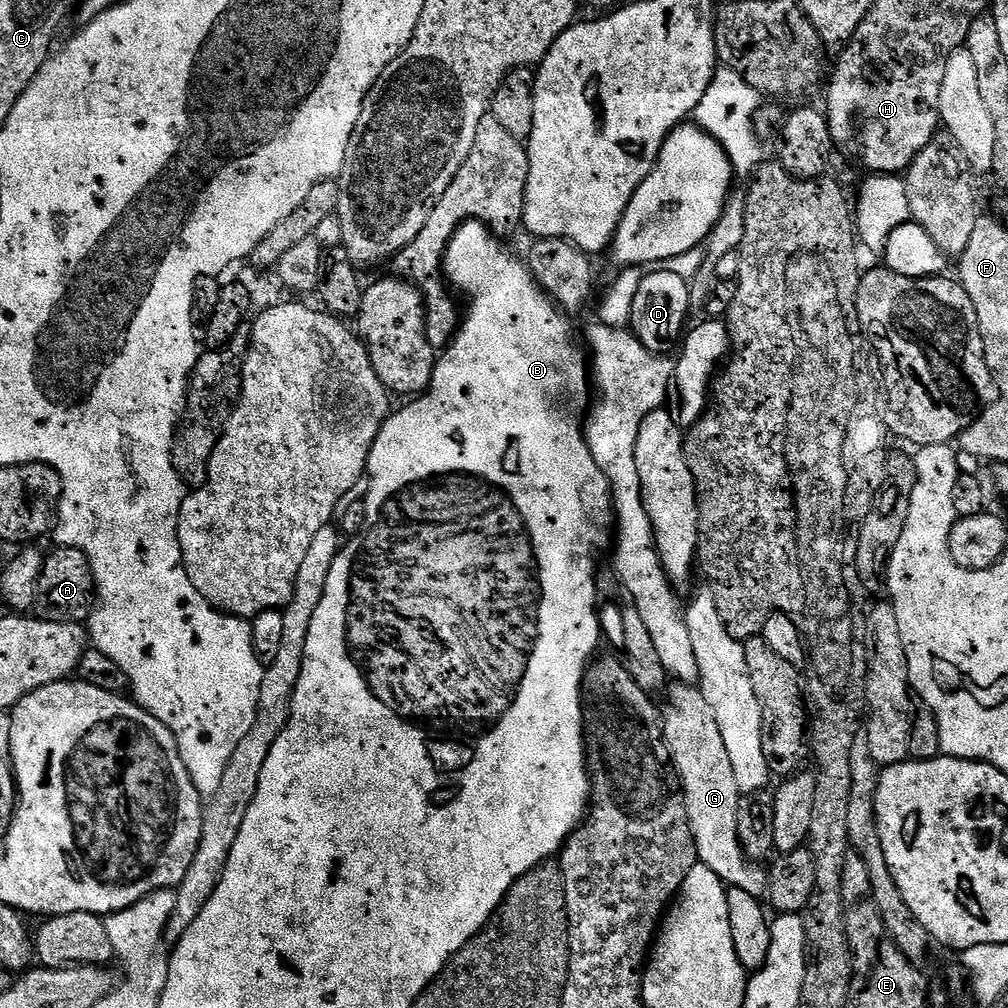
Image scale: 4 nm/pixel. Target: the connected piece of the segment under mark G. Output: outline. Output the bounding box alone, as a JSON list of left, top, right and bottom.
[662,682,768,897]

